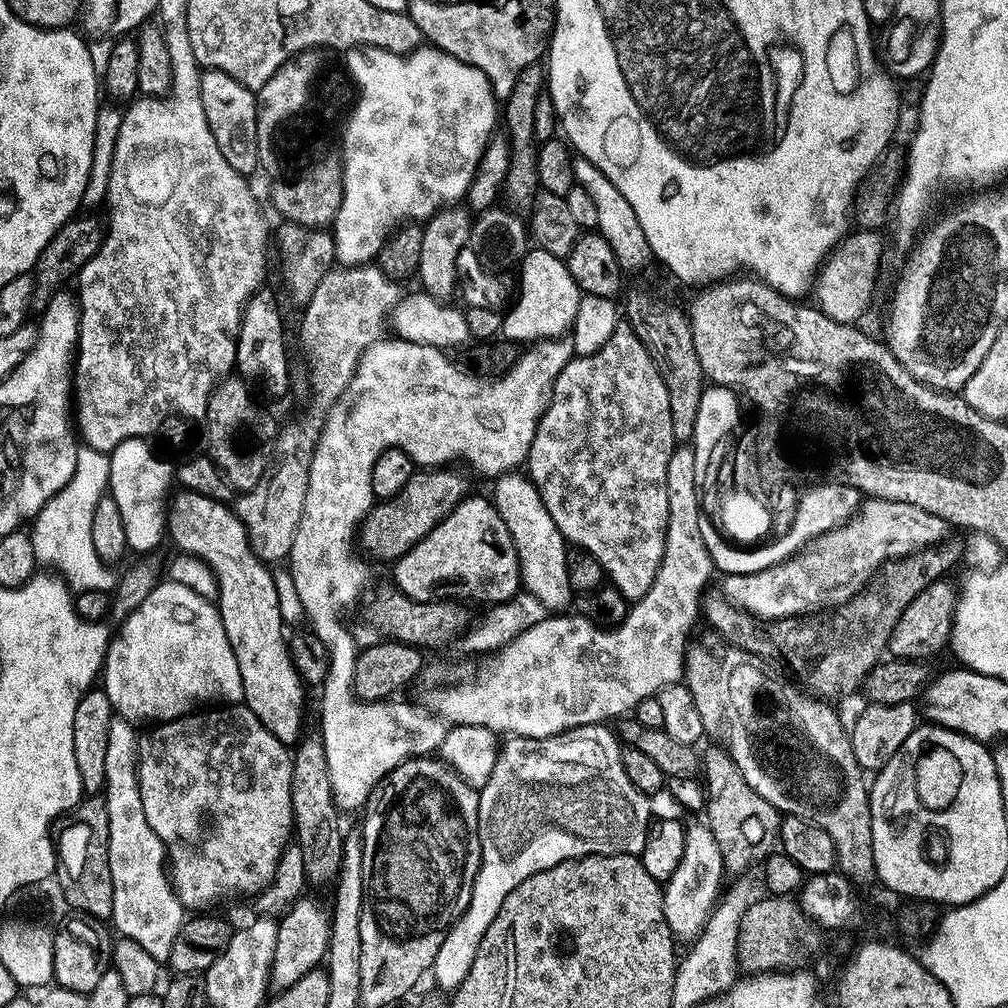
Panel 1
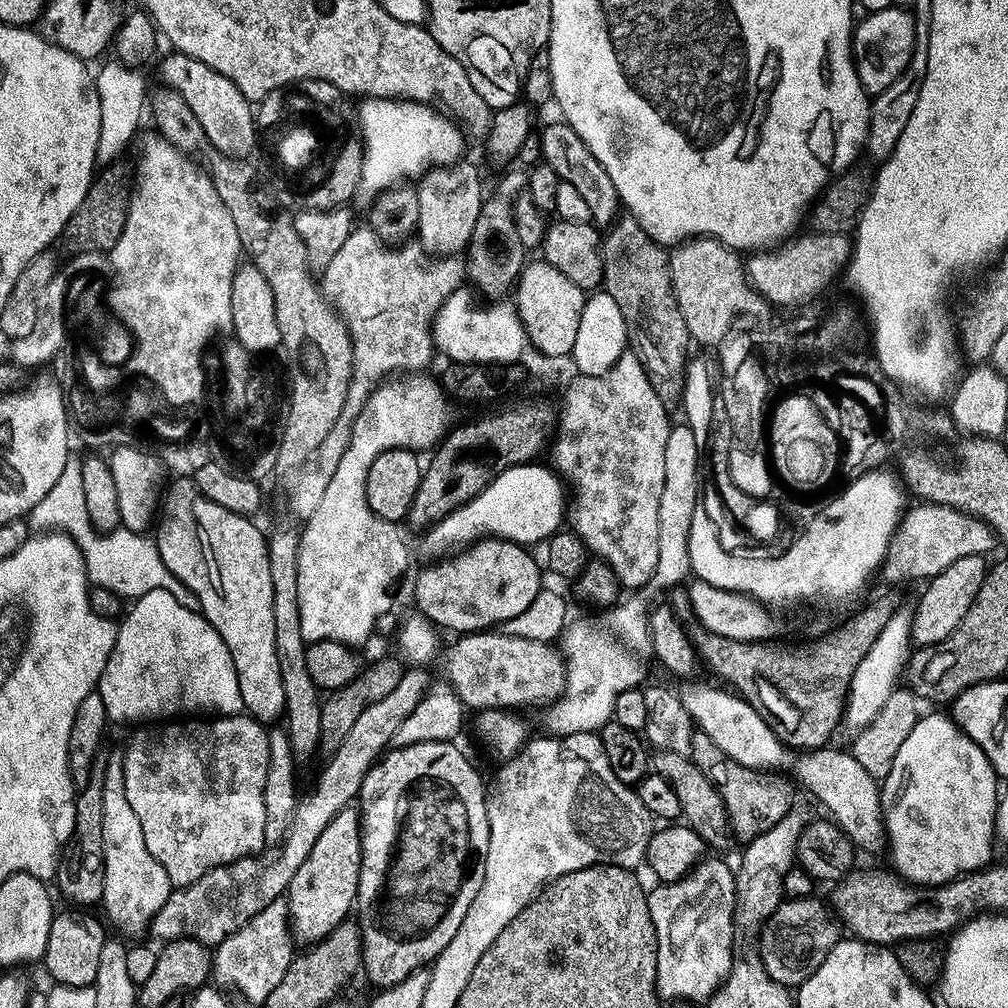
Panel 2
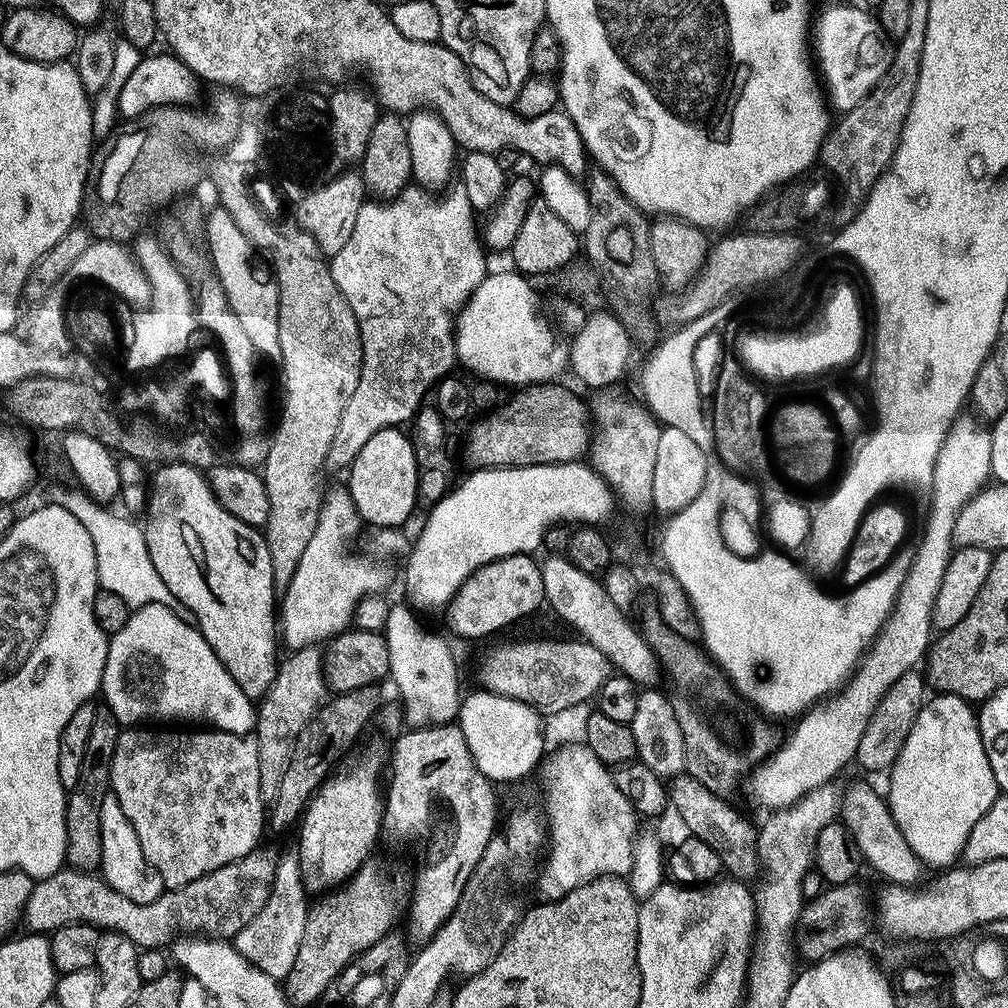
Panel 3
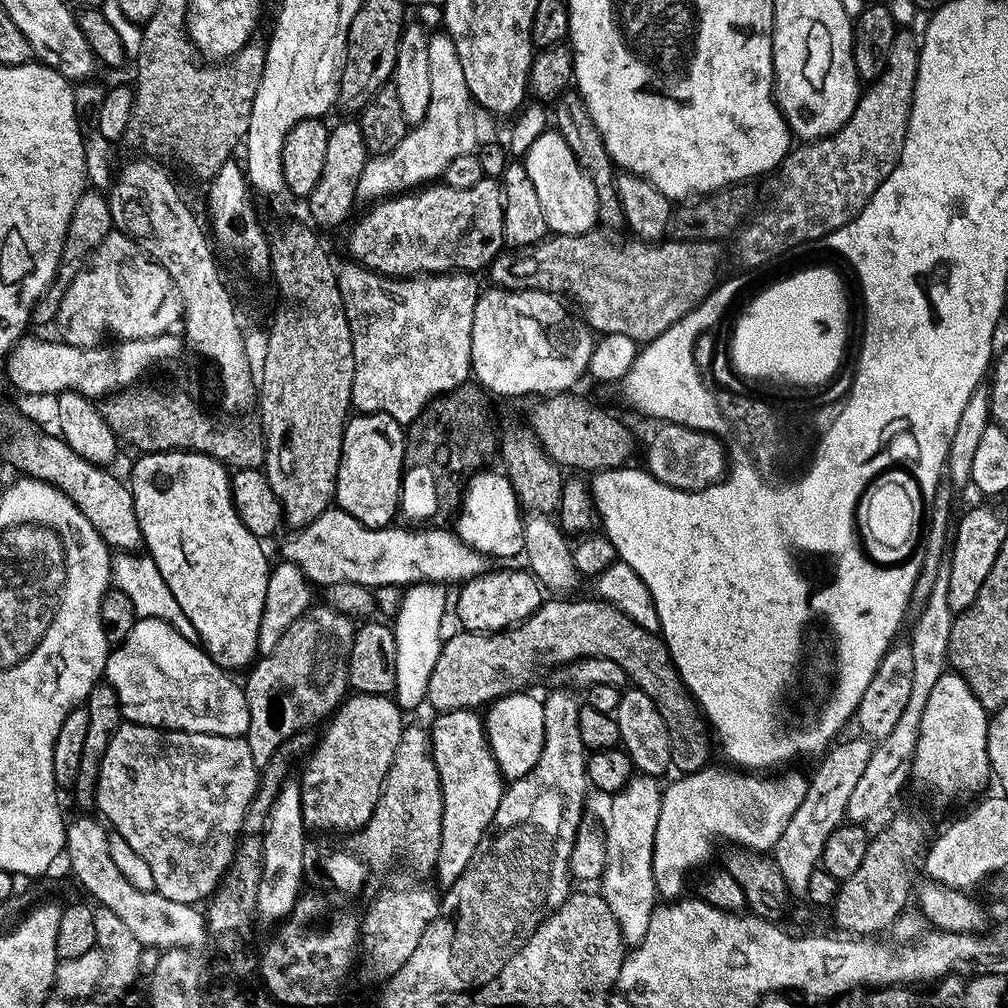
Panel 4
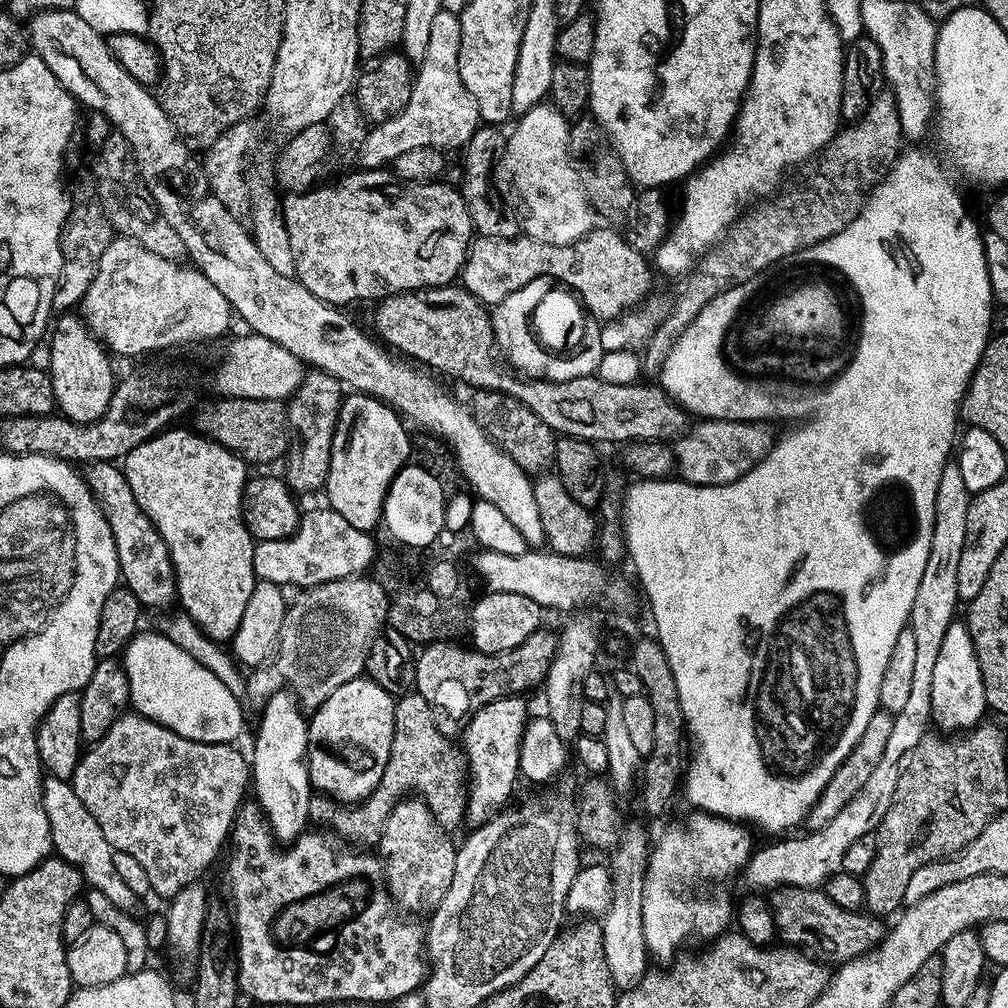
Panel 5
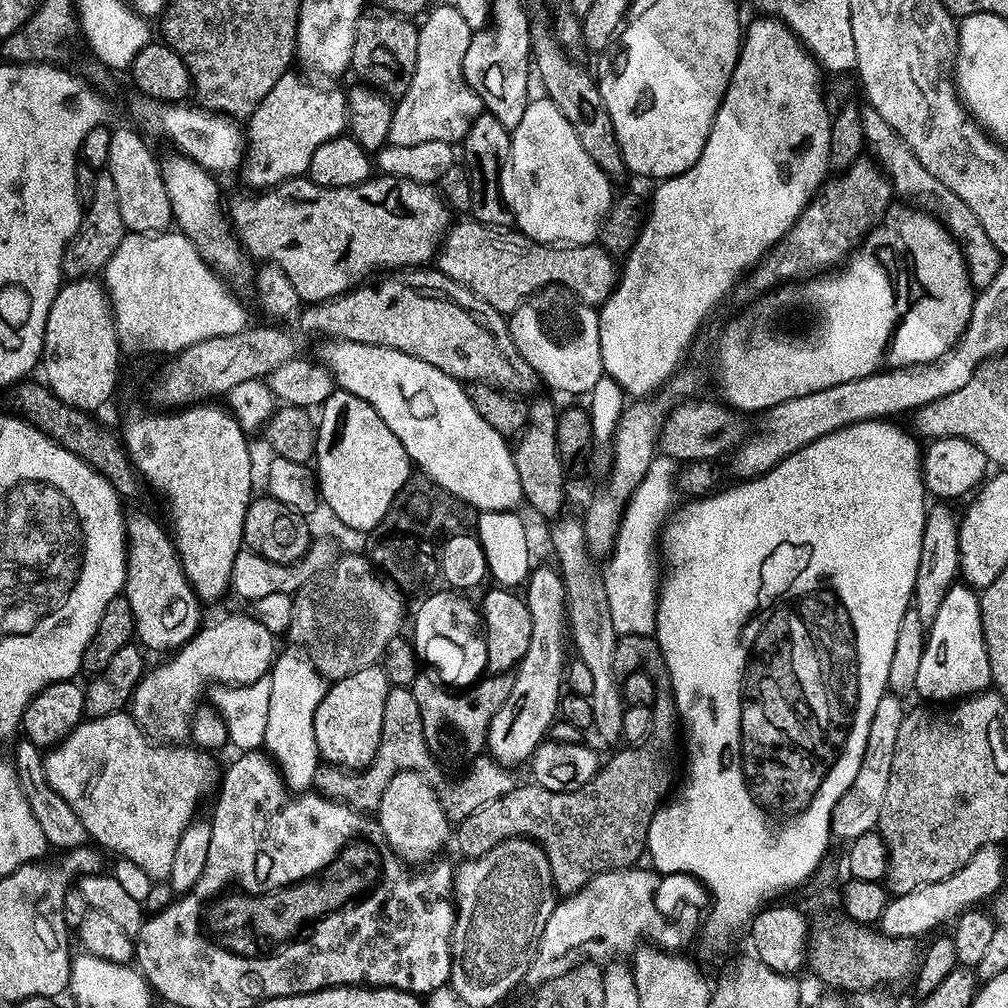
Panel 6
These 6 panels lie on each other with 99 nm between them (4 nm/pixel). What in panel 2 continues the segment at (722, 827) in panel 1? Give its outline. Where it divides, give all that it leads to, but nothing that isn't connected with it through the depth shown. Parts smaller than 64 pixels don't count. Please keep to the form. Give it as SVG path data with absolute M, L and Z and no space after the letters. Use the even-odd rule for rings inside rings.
M703 734L693 735L690 759L696 763L698 770L708 775L713 788L718 790L728 815L731 835L735 839L737 836L741 842L747 842L755 836L766 834L770 826L782 822L782 818L787 813L784 810L784 792L768 792L769 784L760 783L762 771L740 765L724 754L708 736Z

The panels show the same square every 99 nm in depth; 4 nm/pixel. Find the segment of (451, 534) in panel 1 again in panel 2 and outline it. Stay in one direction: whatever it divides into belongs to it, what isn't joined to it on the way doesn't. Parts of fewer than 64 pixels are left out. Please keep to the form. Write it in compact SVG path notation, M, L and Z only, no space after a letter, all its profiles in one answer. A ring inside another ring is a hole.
M481 538L447 558L429 563L432 565L422 569L416 576L415 611L437 629L449 628L452 634L483 632L501 626L508 619L517 617L542 589L540 568L528 552L531 551L525 545L516 544L512 540Z

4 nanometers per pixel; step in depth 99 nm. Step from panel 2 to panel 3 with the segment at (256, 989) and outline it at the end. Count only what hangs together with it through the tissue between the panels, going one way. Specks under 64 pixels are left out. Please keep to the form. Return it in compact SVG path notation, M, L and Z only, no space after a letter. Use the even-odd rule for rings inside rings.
M288 856L276 865L272 893L262 910L234 937L234 945L258 970L264 971L276 981L283 981L298 958L298 946L302 946L302 934L306 930L306 918L310 907L309 893L304 890L300 861Z

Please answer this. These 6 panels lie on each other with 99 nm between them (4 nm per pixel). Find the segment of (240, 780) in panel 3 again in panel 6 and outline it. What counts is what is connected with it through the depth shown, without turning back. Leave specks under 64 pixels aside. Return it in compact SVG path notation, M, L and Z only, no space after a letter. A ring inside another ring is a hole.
M127 711L115 712L102 718L85 719L63 742L47 749L43 759L50 786L69 803L87 835L96 839L95 843L101 849L109 848L117 852L117 857L134 862L134 866L142 866L148 877L157 882L168 880L174 850L189 824L197 819L196 807L200 799L213 791L218 768L216 772L208 757L211 755L199 747L184 748L188 746L173 746L168 742L151 744L148 740L151 740L149 733Z

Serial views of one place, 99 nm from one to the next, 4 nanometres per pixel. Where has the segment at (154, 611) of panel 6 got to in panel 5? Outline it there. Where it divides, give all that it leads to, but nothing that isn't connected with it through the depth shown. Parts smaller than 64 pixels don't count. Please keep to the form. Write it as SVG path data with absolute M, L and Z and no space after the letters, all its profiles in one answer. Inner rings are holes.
M103 460L87 469L86 479L92 497L100 504L104 517L108 519L110 534L114 534L114 546L120 563L120 580L138 598L145 609L168 608L177 603L176 571L172 568L172 559L168 553L162 534L150 522L150 518L138 506L130 482L126 482L123 467L119 463Z

